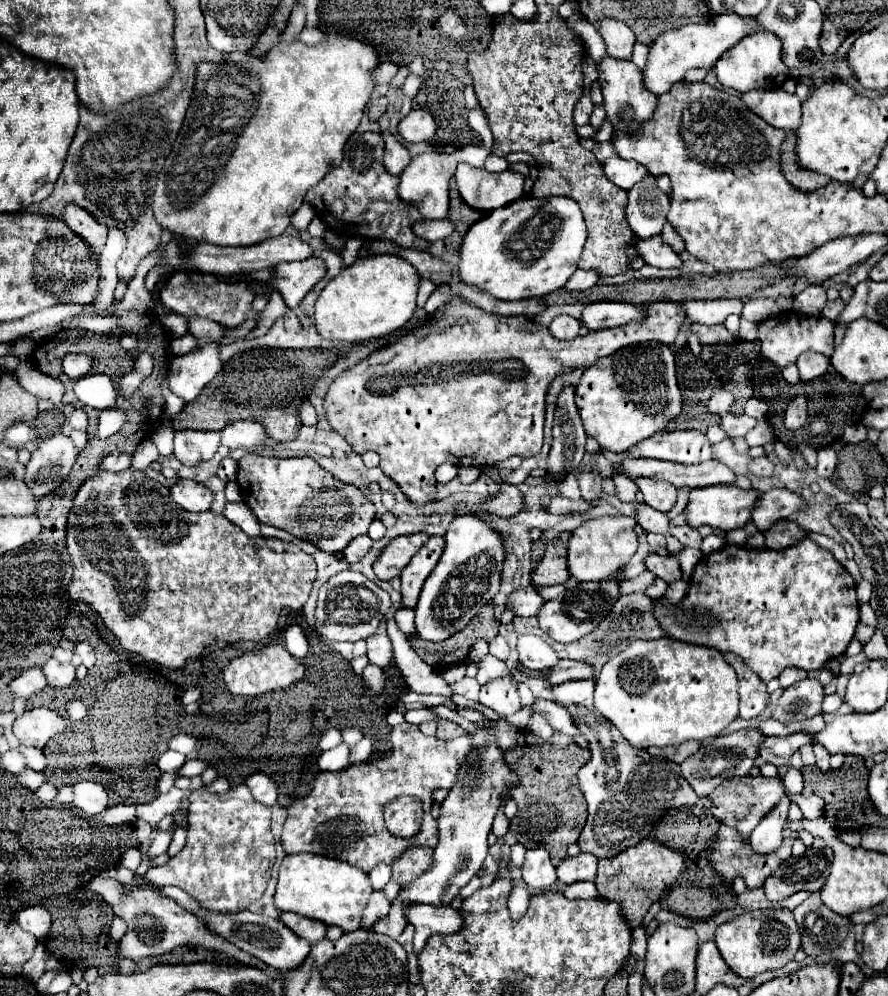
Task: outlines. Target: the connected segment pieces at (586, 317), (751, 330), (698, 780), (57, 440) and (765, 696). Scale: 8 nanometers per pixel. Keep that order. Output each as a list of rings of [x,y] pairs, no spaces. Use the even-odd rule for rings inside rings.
[[[597,301],[589,303],[583,309],[583,325],[587,325],[591,331],[601,331],[601,329],[613,329],[621,327],[631,321],[641,321],[645,319],[647,311],[641,305],[633,303],[621,303],[621,301]]]
[[[742,318],[740,321],[739,337],[743,341],[751,342],[757,339],[757,323],[751,323],[747,319]]]
[[[741,729],[741,731],[729,733],[729,735],[711,737],[707,741],[703,741],[701,751],[697,751],[693,757],[687,757],[681,763],[681,773],[683,773],[683,777],[689,781],[689,785],[693,787],[693,791],[699,797],[707,797],[707,795],[711,795],[711,791],[723,779],[749,775],[749,771],[755,767],[755,759],[759,755],[759,747],[761,747],[761,743],[765,739],[767,739],[767,735],[763,735],[759,729]]]
[[[63,433],[39,439],[39,447],[33,451],[25,473],[25,485],[31,489],[35,501],[53,493],[65,481],[77,453],[73,441]]]
[[[723,653],[723,659],[735,669],[737,677],[739,677],[739,697],[741,697],[741,705],[739,705],[739,715],[743,719],[755,719],[757,715],[761,715],[769,703],[769,693],[767,693],[767,685],[761,677],[757,677],[741,657],[733,655],[733,653]]]

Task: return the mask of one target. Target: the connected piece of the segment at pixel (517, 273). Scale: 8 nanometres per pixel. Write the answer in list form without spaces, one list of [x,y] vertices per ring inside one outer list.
[[[523,197],[469,227],[459,251],[457,277],[501,301],[545,297],[569,281],[585,239],[587,227],[577,201],[569,197],[551,197],[551,201]]]

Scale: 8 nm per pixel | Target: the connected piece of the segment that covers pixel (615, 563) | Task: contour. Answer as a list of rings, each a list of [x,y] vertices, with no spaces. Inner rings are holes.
[[[599,517],[585,521],[581,527],[573,531],[573,537],[569,539],[569,575],[573,579],[581,581],[603,581],[609,575],[617,573],[623,565],[629,563],[629,559],[637,551],[637,535],[633,531],[635,519],[631,517]]]

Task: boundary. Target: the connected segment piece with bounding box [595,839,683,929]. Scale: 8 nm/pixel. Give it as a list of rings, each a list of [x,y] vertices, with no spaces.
[[[645,839],[639,845],[625,849],[623,853],[611,859],[601,859],[595,885],[599,897],[617,899],[619,903],[625,903],[625,915],[629,915],[629,925],[635,929],[637,925],[641,925],[647,909],[655,901],[659,901],[663,891],[679,877],[681,869],[683,869],[683,857],[679,851],[673,851],[653,839]]]

